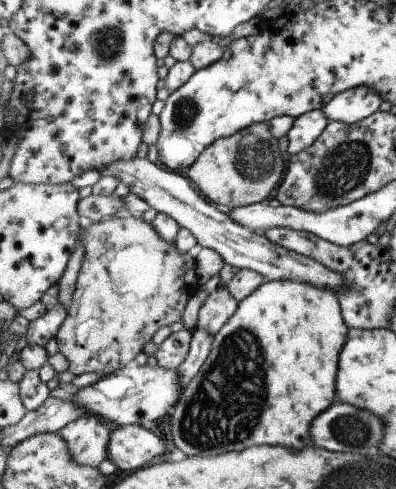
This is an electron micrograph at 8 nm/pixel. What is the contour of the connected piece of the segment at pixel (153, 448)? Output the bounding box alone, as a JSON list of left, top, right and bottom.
[109,425,167,473]

